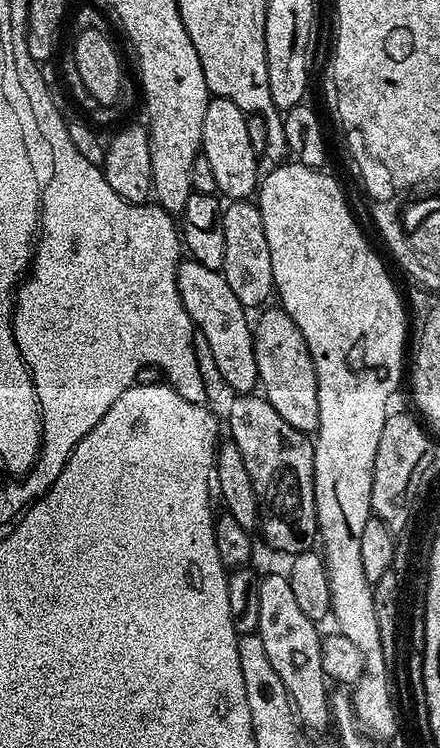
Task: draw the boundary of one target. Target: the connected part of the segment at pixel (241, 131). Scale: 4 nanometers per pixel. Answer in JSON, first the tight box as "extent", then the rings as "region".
{"extent":[202,96,258,201],"region":[[[221,96],[209,99],[206,106],[206,118],[202,122],[202,154],[206,162],[210,162],[216,192],[221,197],[229,201],[246,200],[257,191],[256,160],[258,160],[258,154],[254,146],[250,146],[248,116],[241,108],[234,106],[234,102]]]}

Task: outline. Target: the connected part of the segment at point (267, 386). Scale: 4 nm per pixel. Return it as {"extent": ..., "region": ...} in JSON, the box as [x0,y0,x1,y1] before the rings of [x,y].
{"extent":[252,306,318,433],"region":[[[268,306],[260,314],[260,321],[255,321],[254,324],[252,341],[254,342],[254,358],[258,366],[258,384],[261,389],[264,387],[262,395],[270,402],[270,406],[274,406],[274,410],[278,410],[278,414],[282,414],[282,418],[286,418],[286,422],[290,422],[290,426],[294,426],[294,430],[315,433],[318,426],[318,382],[314,374],[314,362],[310,358],[310,350],[298,326],[294,326],[294,322],[284,313],[283,308]]]}

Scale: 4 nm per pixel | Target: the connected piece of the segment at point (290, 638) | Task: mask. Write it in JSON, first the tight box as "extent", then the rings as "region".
{"extent":[258,572,330,729],"region":[[[272,572],[269,576],[266,576],[266,574],[260,576],[260,585],[258,586],[258,635],[262,638],[262,646],[266,646],[266,658],[270,658],[270,666],[274,666],[274,674],[278,674],[278,678],[282,678],[282,686],[286,686],[288,696],[292,699],[292,706],[299,723],[303,725],[305,729],[329,727],[330,724],[330,684],[322,670],[322,652],[320,650],[322,632],[319,632],[316,628],[319,628],[317,621],[306,618],[306,614],[302,614],[301,608],[298,607],[294,593],[290,590],[290,582],[288,581],[287,575],[280,573],[279,576],[278,573]]]}

